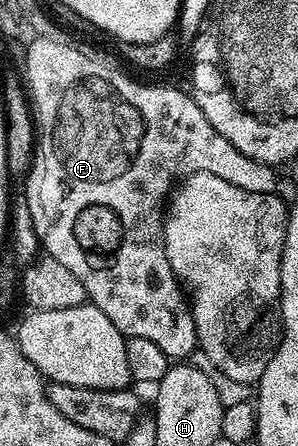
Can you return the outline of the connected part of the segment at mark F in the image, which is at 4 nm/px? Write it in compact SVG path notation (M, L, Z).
M36 37L30 45L24 46L25 53L25 74L23 80L27 90L27 96L35 110L35 125L39 130L39 169L41 165L41 178L37 181L37 190L29 193L29 206L31 207L31 219L35 223L37 240L40 248L48 256L59 259L63 267L68 267L71 272L83 283L86 298L127 339L147 339L156 343L163 350L163 355L171 359L185 359L198 348L197 328L193 318L193 310L189 308L186 294L183 292L177 276L171 271L171 263L167 263L167 251L165 250L165 235L163 232L163 210L167 205L167 198L174 188L178 179L184 179L192 173L210 173L219 175L219 179L227 179L227 183L235 183L235 187L243 187L243 191L255 191L256 193L277 193L278 170L271 165L264 165L247 155L240 153L211 123L207 123L207 115L193 100L188 92L181 89L172 89L169 85L140 85L132 81L125 73L88 57L81 49L76 49L76 44L56 44L53 40Z

